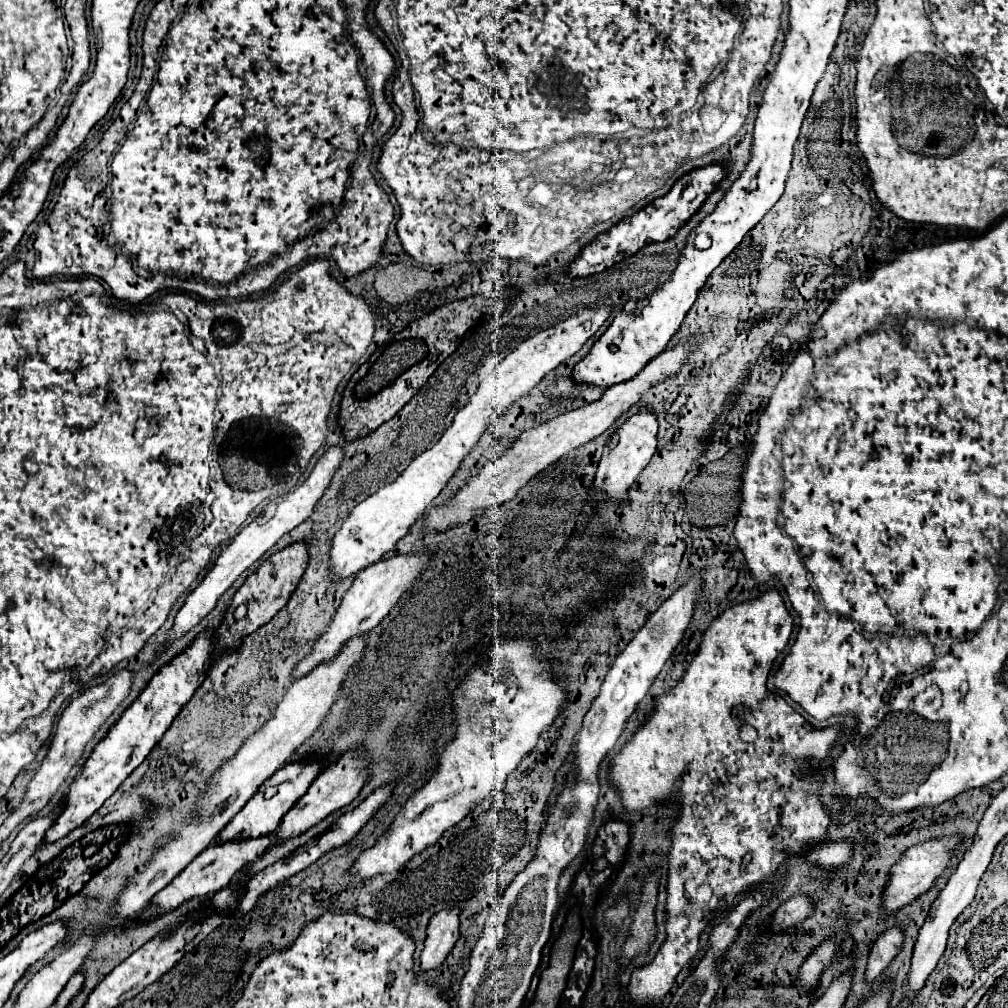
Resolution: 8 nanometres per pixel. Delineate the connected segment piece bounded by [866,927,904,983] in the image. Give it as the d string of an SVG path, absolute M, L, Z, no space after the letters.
M892 927L874 941L870 959L868 959L868 969L866 969L868 983L876 981L884 973L884 969L890 965L890 961L898 955L902 947L902 937L904 937L904 931L900 927Z

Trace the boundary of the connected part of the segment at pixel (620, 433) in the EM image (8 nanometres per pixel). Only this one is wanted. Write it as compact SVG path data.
M644 405L636 415L628 417L608 439L598 471L594 481L594 491L606 493L606 497L624 501L628 497L630 485L636 481L636 477L642 473L642 469L648 465L650 457L656 451L656 433L658 433L658 419L652 413L650 405Z

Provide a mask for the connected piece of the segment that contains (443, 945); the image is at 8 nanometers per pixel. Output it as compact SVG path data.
M448 909L440 911L430 919L428 925L428 937L424 941L424 949L420 953L420 969L430 971L438 969L448 953L452 951L454 943L460 937L460 921L458 921L458 909Z

